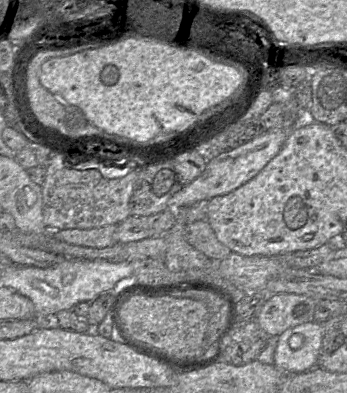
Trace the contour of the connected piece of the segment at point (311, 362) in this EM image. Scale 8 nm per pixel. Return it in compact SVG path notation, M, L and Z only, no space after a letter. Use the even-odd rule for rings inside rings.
M316 321L300 324L285 330L282 334L278 336L278 342L274 353L274 365L285 374L303 373L313 369L318 364L318 360L322 351L322 340L323 340L323 324L320 324ZM295 334L301 334L304 338L303 346L298 350L292 349L289 345L290 338Z

